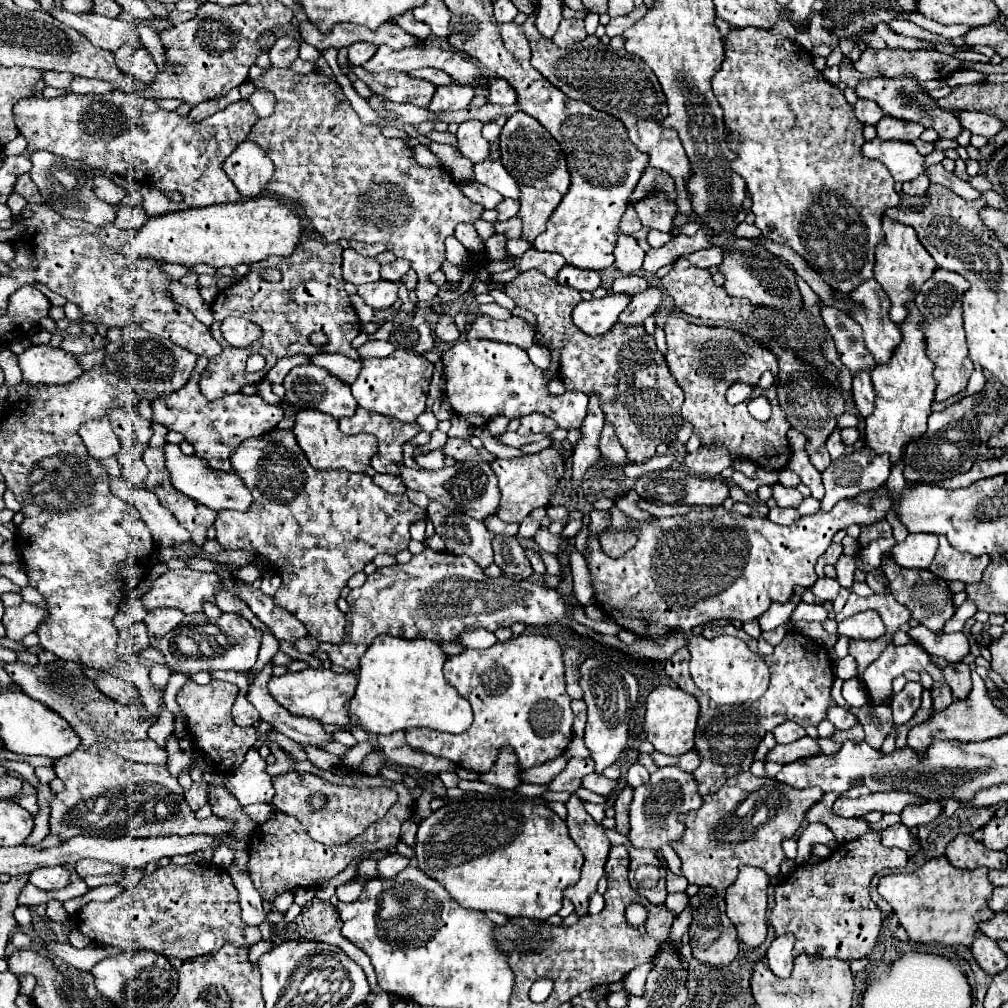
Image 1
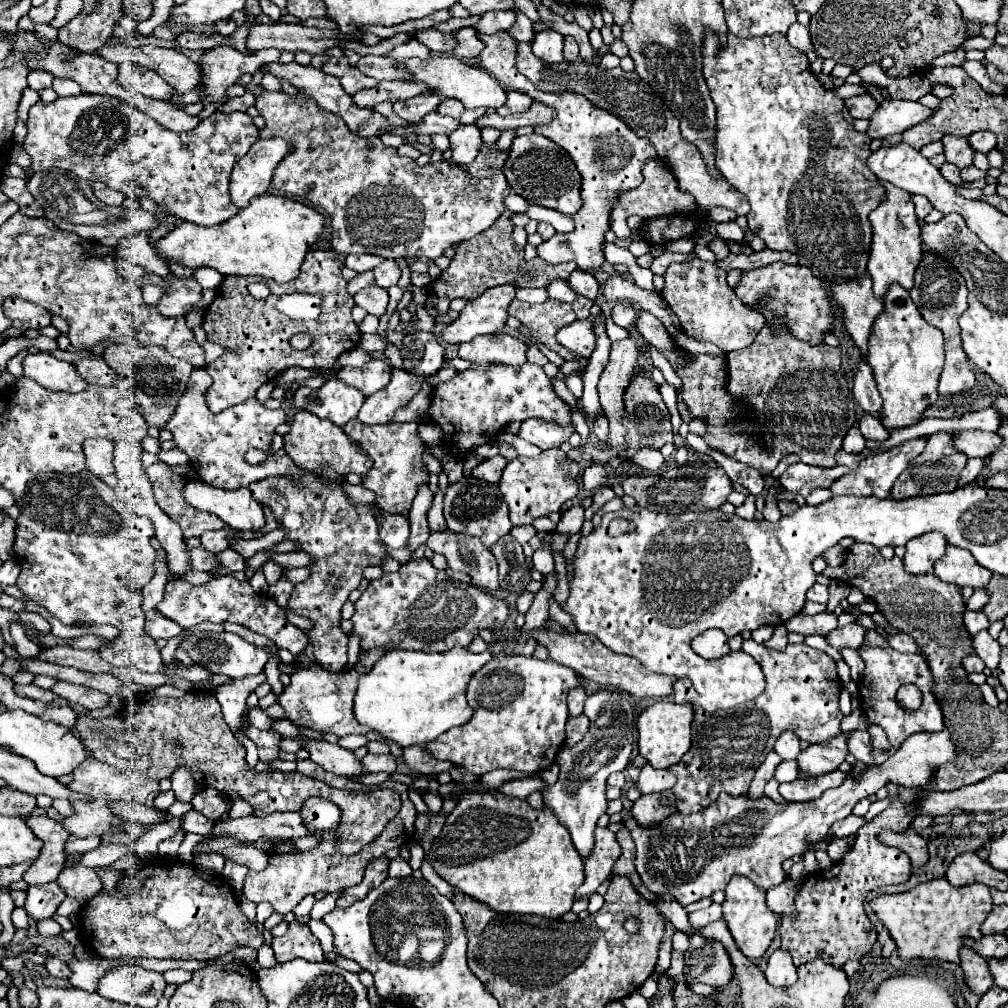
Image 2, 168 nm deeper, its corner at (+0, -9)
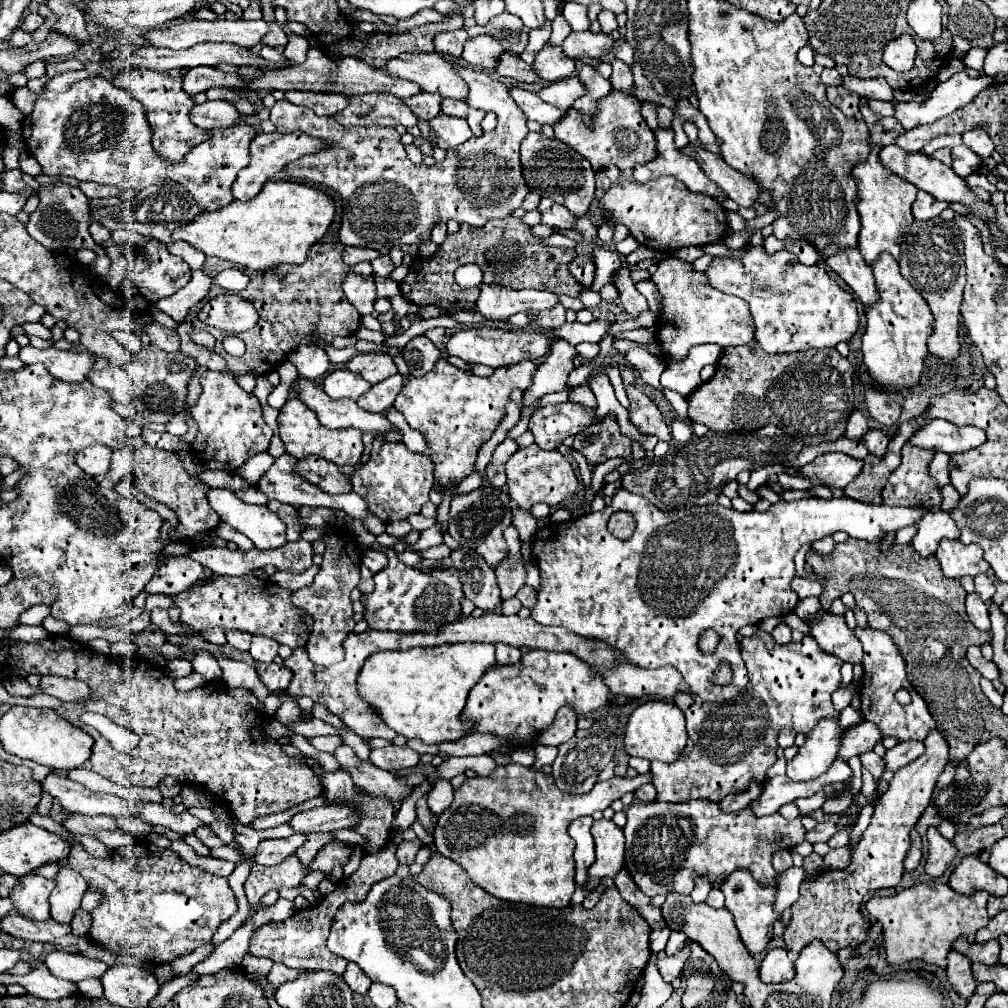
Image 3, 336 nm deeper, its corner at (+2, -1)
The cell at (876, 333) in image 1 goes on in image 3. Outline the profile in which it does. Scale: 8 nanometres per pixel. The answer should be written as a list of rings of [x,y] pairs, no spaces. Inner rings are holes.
[[[858,248],[840,250],[838,254],[826,258],[826,264],[852,288],[852,292],[862,300],[864,306],[870,306],[878,300],[872,270],[864,262]]]

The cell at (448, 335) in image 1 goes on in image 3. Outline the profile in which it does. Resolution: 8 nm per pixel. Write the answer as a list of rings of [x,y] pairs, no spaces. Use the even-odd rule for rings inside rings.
[[[480,286],[480,298],[476,302],[476,310],[490,320],[508,320],[510,316],[524,310],[552,310],[560,304],[554,292],[542,290],[512,290],[498,286]]]

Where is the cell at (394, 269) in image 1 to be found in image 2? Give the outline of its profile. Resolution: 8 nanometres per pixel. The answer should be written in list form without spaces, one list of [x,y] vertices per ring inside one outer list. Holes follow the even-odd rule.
[[[384,260],[380,266],[374,268],[374,276],[376,276],[376,284],[382,286],[382,288],[390,288],[390,286],[396,286],[398,280],[400,280],[400,268],[394,260]]]

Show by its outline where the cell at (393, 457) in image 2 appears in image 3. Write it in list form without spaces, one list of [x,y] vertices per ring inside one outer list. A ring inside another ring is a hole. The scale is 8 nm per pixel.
[[[376,438],[370,460],[356,468],[356,472],[350,476],[350,482],[352,490],[366,500],[368,512],[388,524],[394,520],[406,520],[422,510],[434,486],[432,468],[434,464],[428,456],[410,452],[404,442],[384,442]]]

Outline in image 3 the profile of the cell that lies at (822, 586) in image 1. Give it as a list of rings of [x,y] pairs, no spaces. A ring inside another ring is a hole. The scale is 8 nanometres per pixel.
[[[796,576],[790,582],[790,588],[798,594],[798,598],[806,598],[806,596],[820,596],[822,592],[822,584],[816,580],[808,580],[808,578],[800,578]]]

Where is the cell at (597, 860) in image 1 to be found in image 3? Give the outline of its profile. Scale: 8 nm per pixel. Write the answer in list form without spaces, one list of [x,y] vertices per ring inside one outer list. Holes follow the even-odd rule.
[[[598,820],[592,826],[596,844],[596,862],[590,878],[614,878],[624,866],[624,834],[612,820]]]

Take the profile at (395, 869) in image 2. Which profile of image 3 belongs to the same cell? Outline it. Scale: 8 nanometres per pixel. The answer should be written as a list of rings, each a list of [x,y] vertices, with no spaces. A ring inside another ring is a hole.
[[[418,838],[412,840],[412,842],[400,842],[398,844],[398,852],[396,852],[398,862],[400,864],[412,864],[414,862],[414,856],[416,856],[416,852],[420,848],[422,848],[422,842]]]

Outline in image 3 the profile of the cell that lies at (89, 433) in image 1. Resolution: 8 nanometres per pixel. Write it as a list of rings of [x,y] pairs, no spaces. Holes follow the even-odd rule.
[[[92,444],[76,454],[76,464],[90,476],[104,476],[110,466],[112,450],[102,444]]]

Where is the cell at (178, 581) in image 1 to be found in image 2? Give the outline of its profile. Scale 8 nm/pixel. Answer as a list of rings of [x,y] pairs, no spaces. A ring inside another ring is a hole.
[[[220,576],[220,578],[212,578],[206,584],[194,586],[186,580],[168,580],[166,584],[166,592],[164,592],[164,600],[158,604],[158,612],[168,616],[170,620],[178,622],[184,630],[210,620],[210,622],[224,622],[224,620],[232,620],[238,624],[244,624],[246,628],[264,634],[266,638],[270,638],[278,648],[286,648],[290,650],[294,656],[298,656],[306,644],[308,638],[304,634],[304,630],[296,628],[292,622],[288,622],[284,608],[280,608],[274,598],[266,600],[260,594],[256,594],[252,590],[252,586],[248,582],[240,582],[234,576]]]

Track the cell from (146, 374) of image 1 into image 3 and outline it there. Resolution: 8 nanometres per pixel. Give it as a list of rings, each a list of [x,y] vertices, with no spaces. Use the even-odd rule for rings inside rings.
[[[144,346],[138,354],[130,356],[130,362],[124,368],[130,374],[130,380],[132,380],[134,390],[136,390],[136,396],[132,400],[132,404],[136,408],[136,414],[130,418],[130,422],[142,428],[150,422],[166,424],[166,422],[172,420],[172,416],[176,416],[184,408],[186,386],[188,386],[188,380],[194,374],[196,360],[192,356],[182,354],[182,352],[168,354],[160,348]]]

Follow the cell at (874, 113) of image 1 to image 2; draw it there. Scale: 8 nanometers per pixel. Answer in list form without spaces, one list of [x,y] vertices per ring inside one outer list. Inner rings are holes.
[[[884,98],[876,116],[870,118],[866,134],[870,138],[884,138],[892,132],[902,132],[932,114],[930,108],[912,100],[888,100]]]

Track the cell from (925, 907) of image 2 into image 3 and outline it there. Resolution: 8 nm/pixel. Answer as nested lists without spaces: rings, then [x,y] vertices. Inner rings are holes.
[[[930,882],[906,888],[896,896],[874,896],[866,902],[866,908],[882,924],[882,944],[886,948],[888,964],[924,960],[928,964],[946,968],[946,956],[952,942],[958,936],[966,936],[972,942],[974,934],[988,924],[990,916],[986,912],[986,902],[986,892],[978,892],[978,896],[962,896],[948,884]]]

